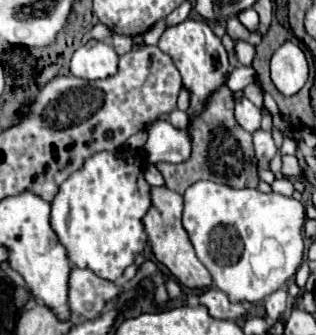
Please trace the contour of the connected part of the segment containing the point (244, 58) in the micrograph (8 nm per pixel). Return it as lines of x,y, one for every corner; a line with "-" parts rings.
236,39
234,41
234,53
238,57
238,63
250,67
252,61
254,61
254,55
256,55
256,47
248,41
242,41
242,39

